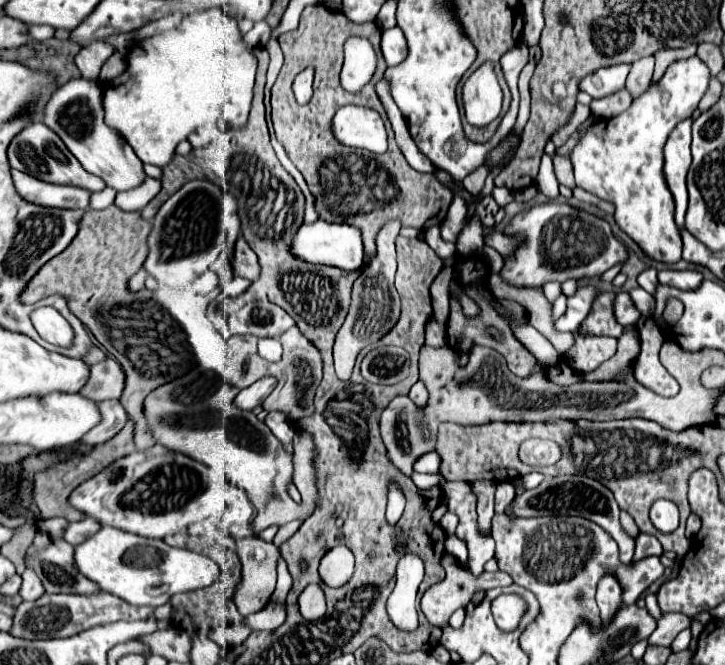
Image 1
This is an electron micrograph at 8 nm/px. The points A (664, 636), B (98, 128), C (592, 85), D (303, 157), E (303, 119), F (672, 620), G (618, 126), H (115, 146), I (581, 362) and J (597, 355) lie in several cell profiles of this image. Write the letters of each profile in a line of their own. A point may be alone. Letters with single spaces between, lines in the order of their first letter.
A F
B H
C
D E
G
I J

